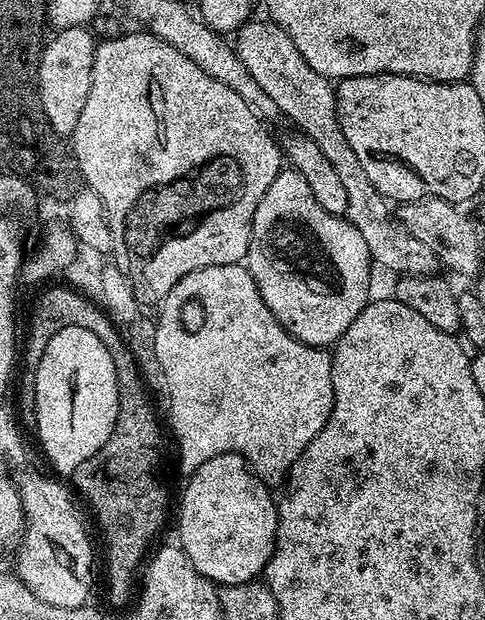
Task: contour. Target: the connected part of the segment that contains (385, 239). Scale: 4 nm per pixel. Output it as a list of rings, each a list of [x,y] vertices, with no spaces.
[[[264,17],[258,19],[245,23],[239,31],[235,32],[235,51],[242,64],[249,69],[251,76],[258,81],[259,85],[262,85],[263,92],[281,109],[283,118],[288,123],[290,121],[298,126],[295,128],[298,128],[303,134],[309,135],[314,141],[314,145],[318,145],[318,149],[322,149],[322,153],[326,153],[326,161],[330,161],[330,165],[338,172],[338,178],[346,189],[346,201],[348,202],[346,218],[354,225],[354,229],[358,229],[358,233],[362,233],[362,237],[366,241],[366,249],[370,249],[373,264],[377,268],[385,267],[388,271],[397,271],[395,274],[400,277],[437,274],[441,270],[442,264],[440,258],[434,253],[434,249],[422,245],[422,241],[418,241],[418,237],[414,237],[410,233],[410,229],[406,229],[406,225],[402,225],[400,218],[394,214],[393,208],[392,211],[388,208],[391,207],[389,200],[385,199],[382,193],[378,193],[378,189],[374,189],[370,177],[366,177],[366,169],[362,169],[362,164],[358,162],[354,149],[350,149],[350,141],[346,141],[346,133],[342,133],[340,122],[336,116],[336,93],[333,84],[326,77],[314,73],[314,69],[310,69],[310,65],[306,65],[306,57],[302,57],[302,53],[298,53],[298,49],[294,49],[294,41],[290,41],[290,37],[286,37],[286,33],[278,24]]]

